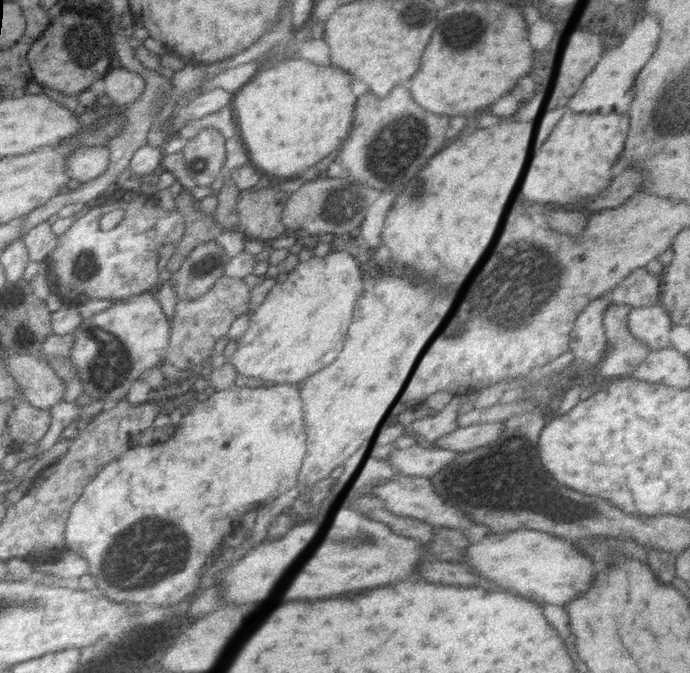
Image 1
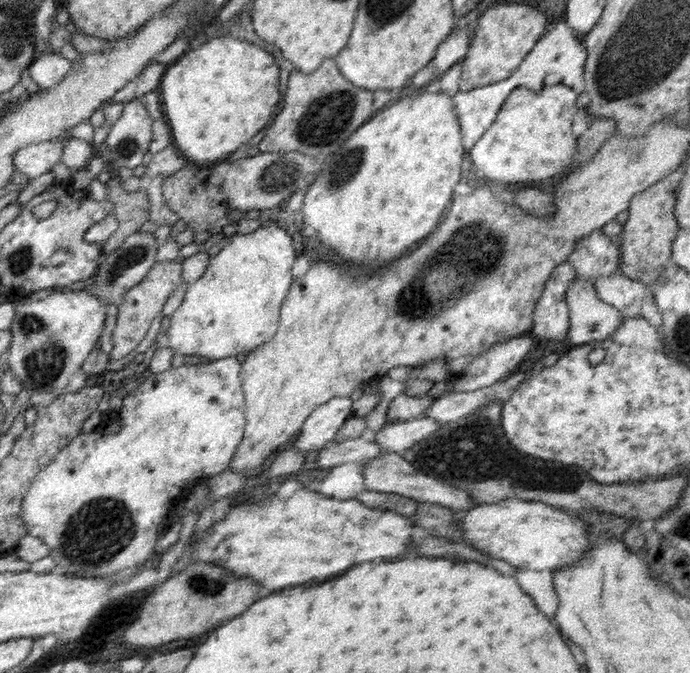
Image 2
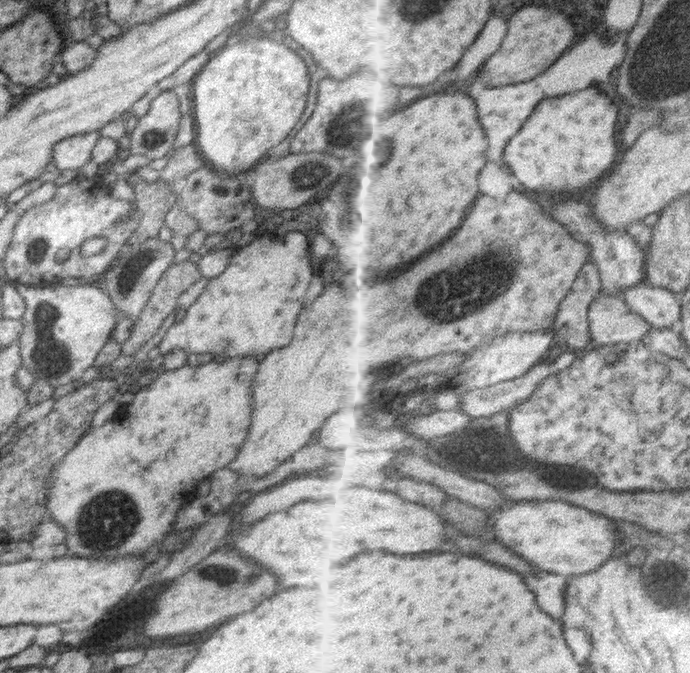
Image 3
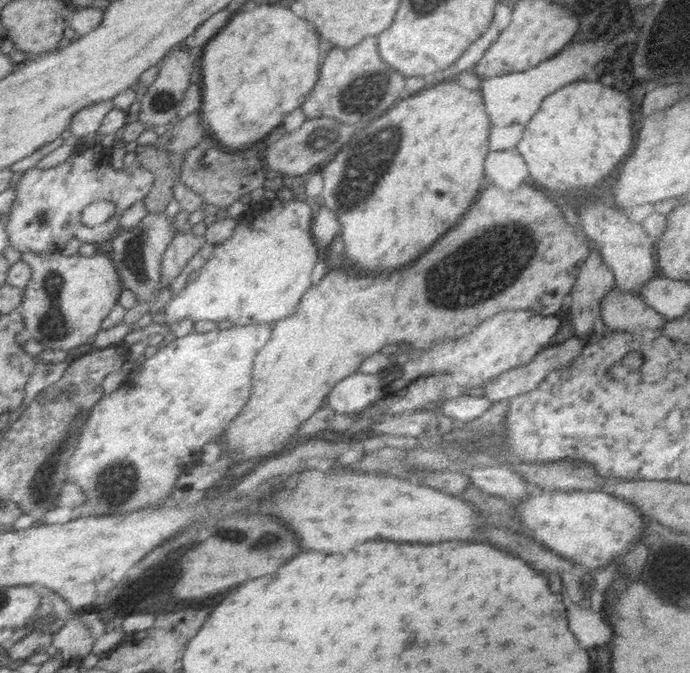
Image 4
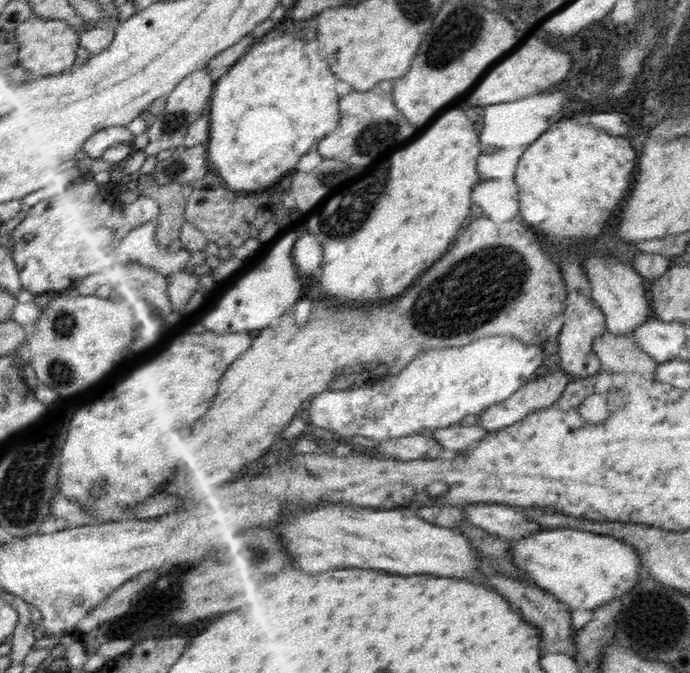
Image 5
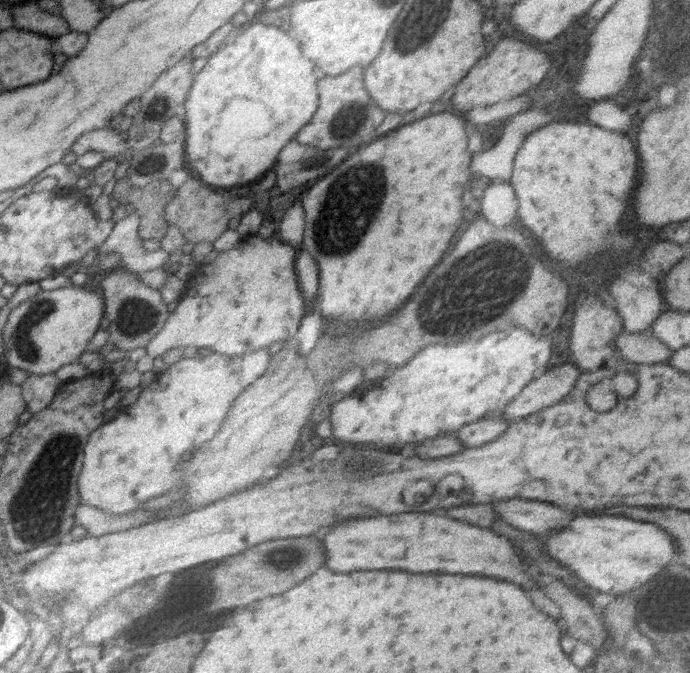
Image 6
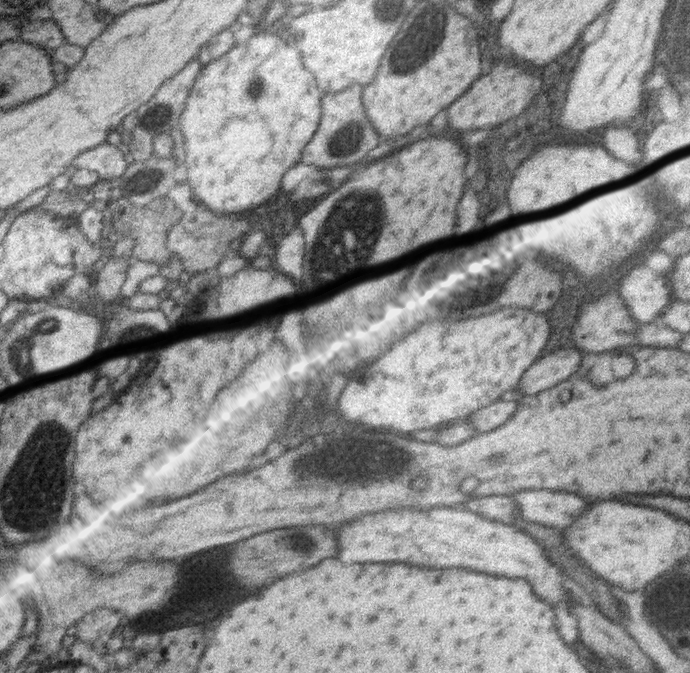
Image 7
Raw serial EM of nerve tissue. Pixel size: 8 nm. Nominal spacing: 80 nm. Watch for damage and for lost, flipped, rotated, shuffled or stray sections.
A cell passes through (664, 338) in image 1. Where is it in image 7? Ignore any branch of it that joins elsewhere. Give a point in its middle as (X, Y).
(682, 317)

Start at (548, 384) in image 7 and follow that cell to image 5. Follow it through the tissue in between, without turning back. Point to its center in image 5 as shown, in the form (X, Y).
(541, 394)

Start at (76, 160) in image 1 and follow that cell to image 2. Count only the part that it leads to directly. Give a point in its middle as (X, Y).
(40, 158)

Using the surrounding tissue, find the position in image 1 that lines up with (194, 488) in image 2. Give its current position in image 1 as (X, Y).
(251, 513)

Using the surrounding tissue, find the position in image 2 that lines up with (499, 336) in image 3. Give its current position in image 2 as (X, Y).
(480, 341)

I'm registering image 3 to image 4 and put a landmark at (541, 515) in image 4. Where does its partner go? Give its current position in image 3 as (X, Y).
(534, 530)

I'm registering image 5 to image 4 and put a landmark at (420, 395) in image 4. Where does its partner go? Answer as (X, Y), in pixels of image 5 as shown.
(400, 418)

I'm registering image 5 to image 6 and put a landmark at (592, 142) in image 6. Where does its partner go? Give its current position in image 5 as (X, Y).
(597, 152)

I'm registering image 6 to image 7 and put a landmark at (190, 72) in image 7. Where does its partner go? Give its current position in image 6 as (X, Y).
(191, 59)

